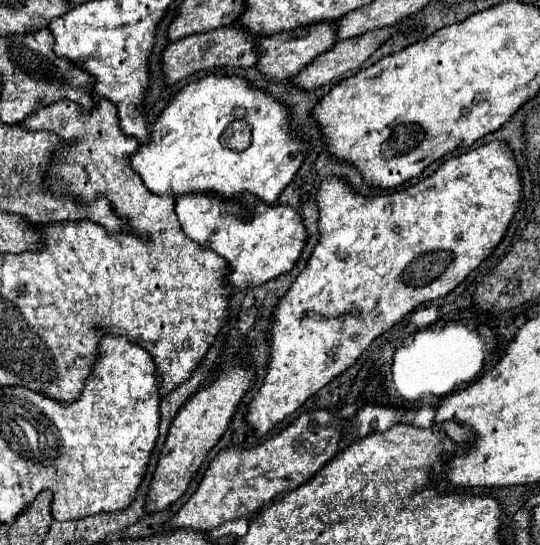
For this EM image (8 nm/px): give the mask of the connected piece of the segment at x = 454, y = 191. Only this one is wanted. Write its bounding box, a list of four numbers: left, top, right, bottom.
[245,141,521,437]

